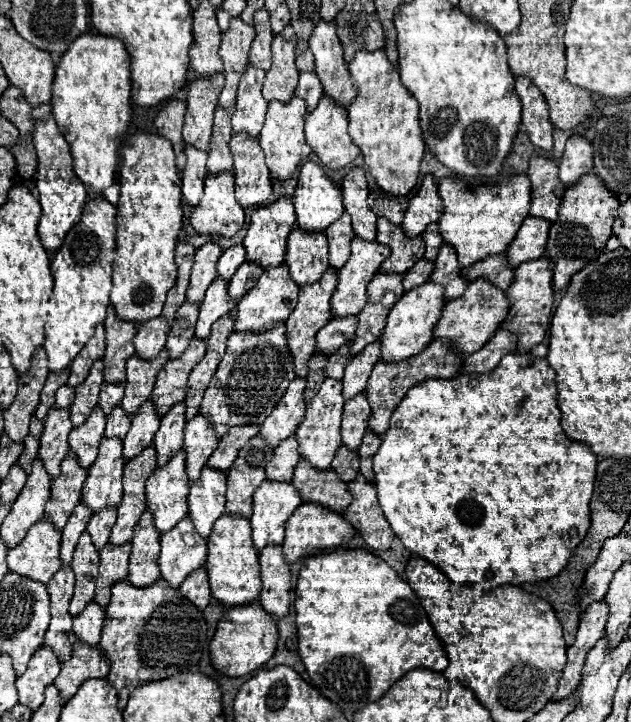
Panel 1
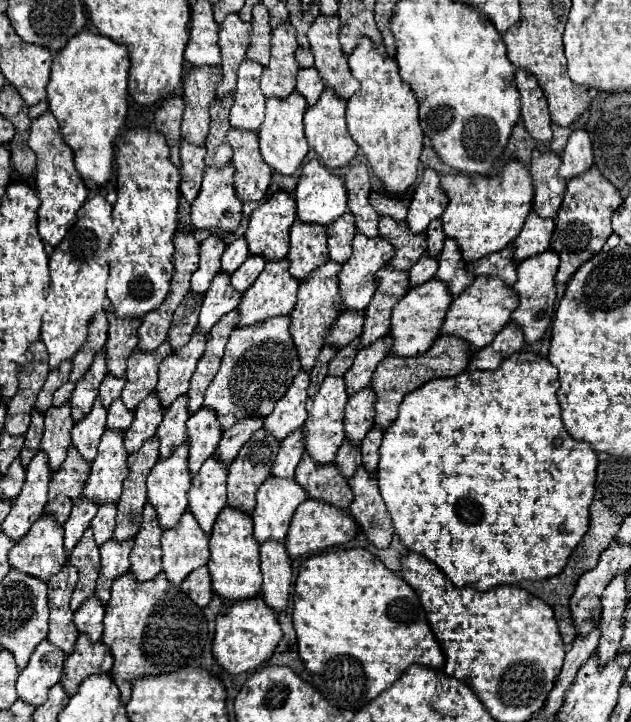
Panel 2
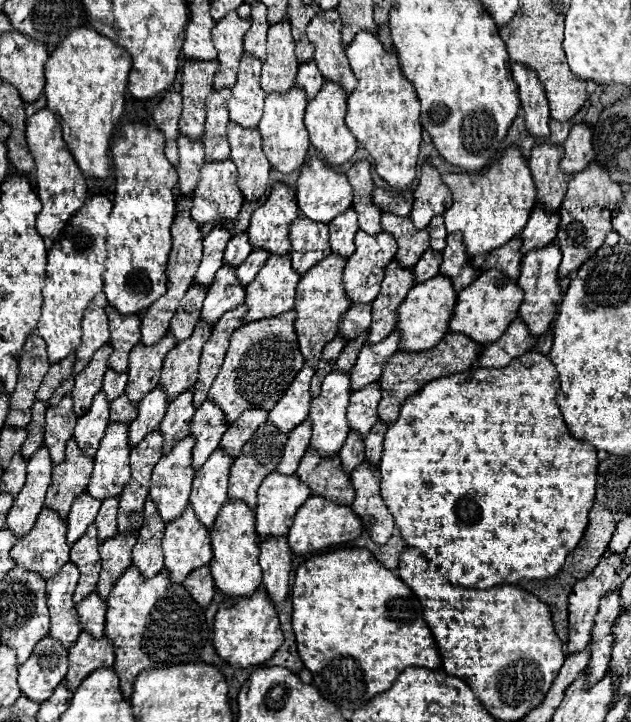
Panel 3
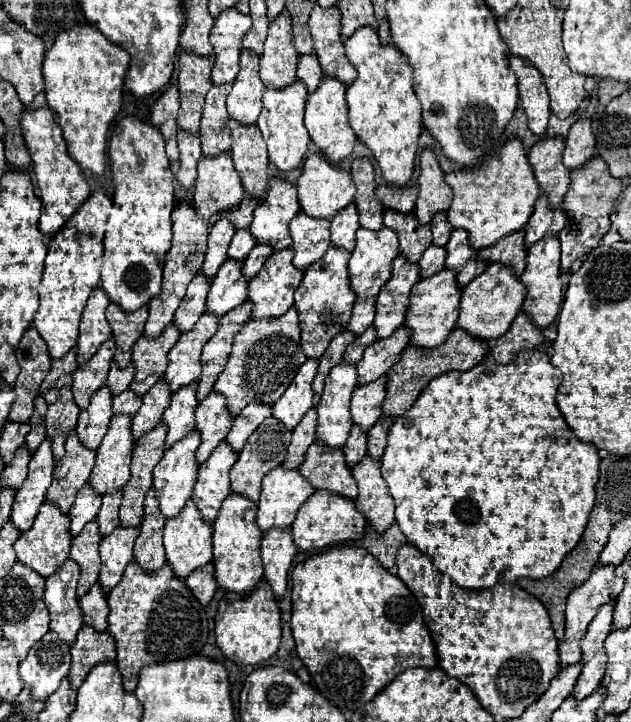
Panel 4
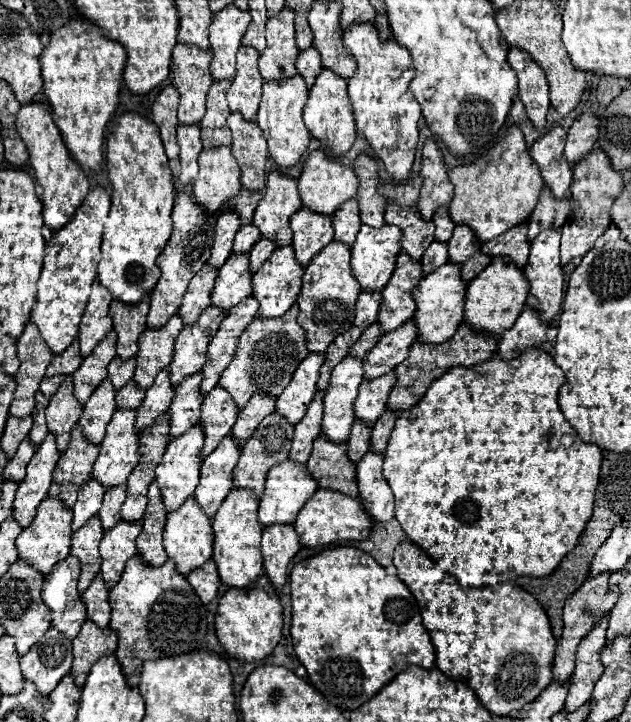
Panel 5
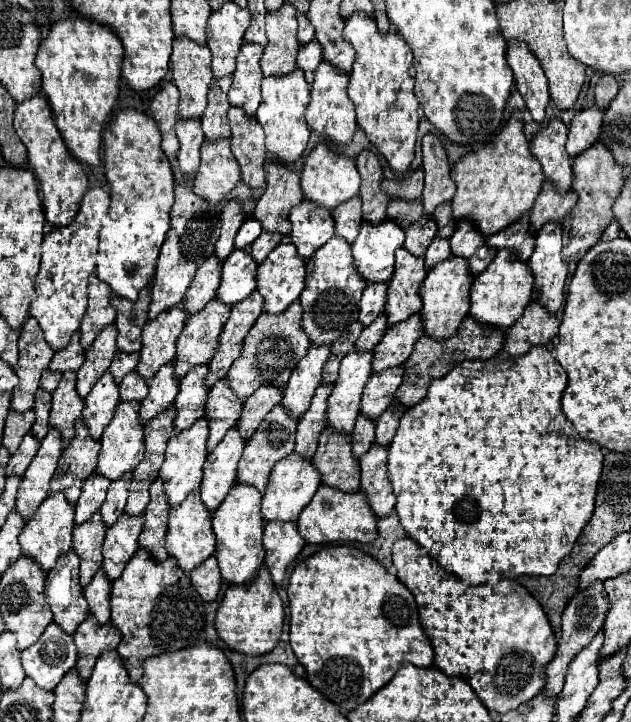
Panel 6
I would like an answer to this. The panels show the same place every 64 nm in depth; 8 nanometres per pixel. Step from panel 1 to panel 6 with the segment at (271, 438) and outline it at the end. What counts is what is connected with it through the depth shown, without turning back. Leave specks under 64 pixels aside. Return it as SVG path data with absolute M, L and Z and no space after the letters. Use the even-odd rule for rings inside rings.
M310 346L308 354L294 368L282 396L282 404L292 416L300 418L310 408L310 400L322 384L322 364L326 364L328 356L330 346Z

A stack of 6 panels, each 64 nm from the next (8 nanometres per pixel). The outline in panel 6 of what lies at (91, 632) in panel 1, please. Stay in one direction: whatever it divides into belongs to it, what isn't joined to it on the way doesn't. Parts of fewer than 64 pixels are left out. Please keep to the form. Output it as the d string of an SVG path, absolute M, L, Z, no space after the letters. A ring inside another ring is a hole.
M102 568L94 574L92 582L84 588L84 596L90 604L90 614L96 616L100 624L106 624L110 620L110 588L112 582Z

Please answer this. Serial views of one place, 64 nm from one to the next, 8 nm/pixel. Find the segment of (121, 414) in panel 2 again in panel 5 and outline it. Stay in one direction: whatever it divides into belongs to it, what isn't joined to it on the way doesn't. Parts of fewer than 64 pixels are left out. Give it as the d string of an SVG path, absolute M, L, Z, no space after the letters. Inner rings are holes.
M128 380L118 392L116 392L116 404L118 408L138 408L144 400L144 390L140 390L134 380Z

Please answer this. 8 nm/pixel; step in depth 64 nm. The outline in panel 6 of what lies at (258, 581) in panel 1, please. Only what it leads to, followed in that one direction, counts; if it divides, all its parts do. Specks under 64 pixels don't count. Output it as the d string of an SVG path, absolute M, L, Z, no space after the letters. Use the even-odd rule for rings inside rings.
M234 484L220 508L214 512L212 526L216 534L216 552L222 578L232 584L246 584L250 582L256 572L264 564L264 548L262 548L262 534L264 534L264 518L260 512L262 494L248 484Z

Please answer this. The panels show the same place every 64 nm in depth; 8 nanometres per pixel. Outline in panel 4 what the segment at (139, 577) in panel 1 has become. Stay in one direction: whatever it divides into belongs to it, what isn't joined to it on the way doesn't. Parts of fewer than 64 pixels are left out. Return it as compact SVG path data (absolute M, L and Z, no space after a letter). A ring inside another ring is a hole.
M154 488L146 494L144 520L140 526L140 536L134 546L134 560L148 572L154 572L166 564L166 554L162 546L162 530L166 518L160 512L160 504Z

